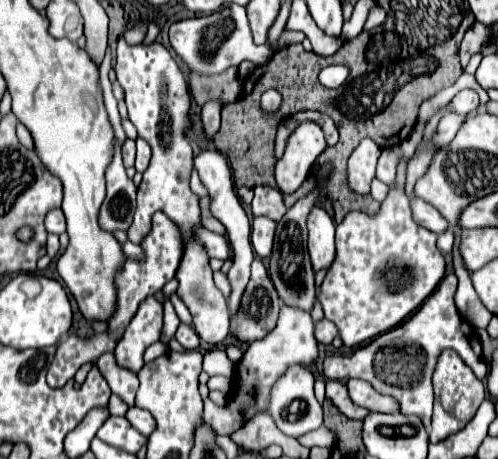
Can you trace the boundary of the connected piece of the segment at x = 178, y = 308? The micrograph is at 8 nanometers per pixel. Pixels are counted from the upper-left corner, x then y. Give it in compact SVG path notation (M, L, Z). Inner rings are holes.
M176 293L172 294L170 300L175 308L175 311L181 320L182 323L191 325L192 324L192 316L185 306L185 304L181 301L181 299L177 296Z

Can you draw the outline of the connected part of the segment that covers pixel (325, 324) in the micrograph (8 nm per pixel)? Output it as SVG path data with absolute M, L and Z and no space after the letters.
M321 320L315 324L315 338L321 342L321 344L331 344L333 338L339 334L337 326L331 322L331 320Z

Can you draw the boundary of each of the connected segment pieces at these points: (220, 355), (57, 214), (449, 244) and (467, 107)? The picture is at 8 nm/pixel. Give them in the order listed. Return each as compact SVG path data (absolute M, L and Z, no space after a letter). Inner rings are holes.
M213 348L203 356L203 370L209 376L221 374L221 376L233 376L233 364L227 358L223 348Z
M51 210L45 218L45 228L51 234L63 234L65 232L65 216L61 210Z
M449 228L447 232L443 232L443 234L439 234L439 238L437 238L437 248L439 248L443 254L451 254L451 248L453 248L453 232L451 232L451 228Z
M461 90L453 100L451 100L451 112L457 114L467 114L477 109L479 104L479 94L475 90Z

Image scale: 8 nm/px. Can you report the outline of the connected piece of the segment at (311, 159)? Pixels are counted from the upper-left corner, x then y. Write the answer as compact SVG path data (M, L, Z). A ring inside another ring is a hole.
M301 122L287 142L283 158L277 160L275 178L281 192L295 192L309 176L317 156L327 148L321 128L315 122Z

